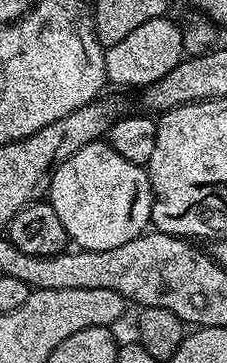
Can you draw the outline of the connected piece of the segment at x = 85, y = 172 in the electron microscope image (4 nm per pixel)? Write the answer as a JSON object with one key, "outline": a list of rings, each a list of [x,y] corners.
{"outline":[[[103,140],[85,145],[71,157],[62,159],[50,175],[47,194],[48,190],[50,206],[55,208],[66,237],[78,249],[117,248],[144,233],[152,221],[153,188],[148,171],[123,159]]]}

